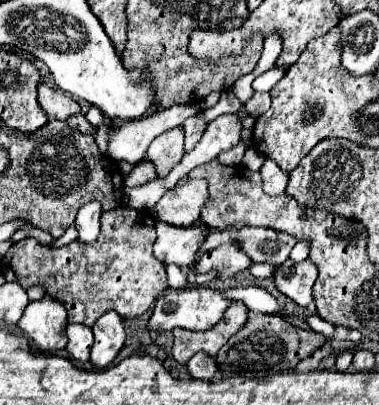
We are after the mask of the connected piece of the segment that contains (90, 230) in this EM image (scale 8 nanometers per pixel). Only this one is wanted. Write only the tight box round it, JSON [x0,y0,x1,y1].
[75,202,101,242]

